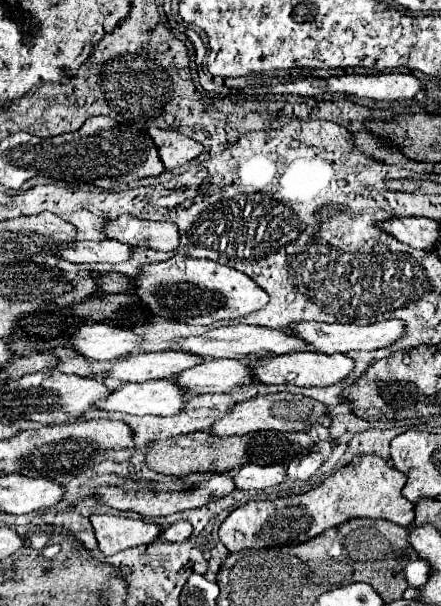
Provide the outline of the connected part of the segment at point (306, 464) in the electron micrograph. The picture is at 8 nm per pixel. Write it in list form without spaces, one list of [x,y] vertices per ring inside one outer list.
[[[319,452],[307,454],[303,458],[295,458],[287,466],[287,480],[309,480],[321,464],[323,464],[323,458],[319,456]]]

